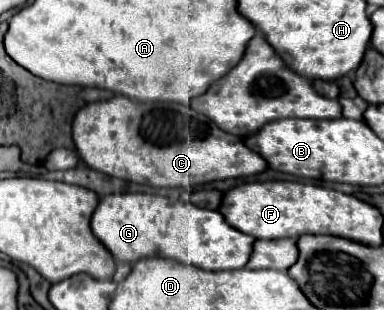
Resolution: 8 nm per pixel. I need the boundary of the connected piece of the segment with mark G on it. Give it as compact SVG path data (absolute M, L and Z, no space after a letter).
M116 193L104 195L92 215L92 233L116 261L138 261L142 257L168 257L206 271L242 269L252 253L254 237L230 227L218 211L192 203L170 203L160 195Z

